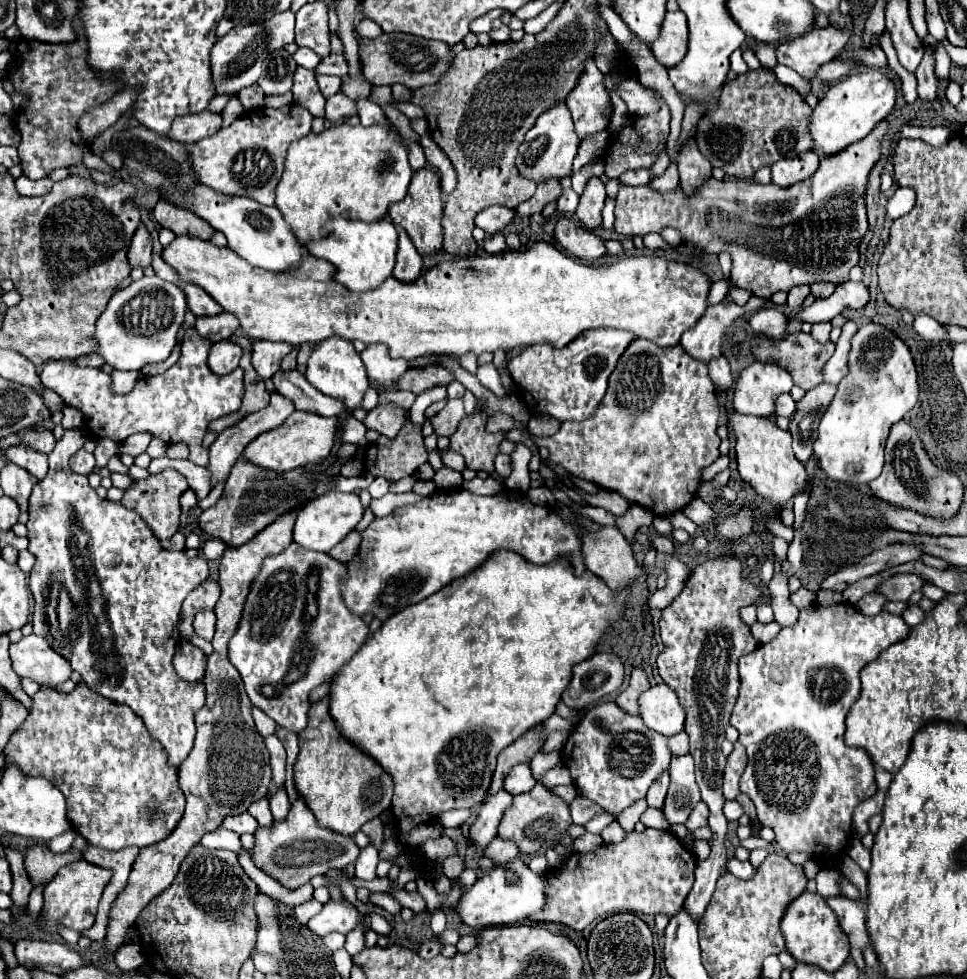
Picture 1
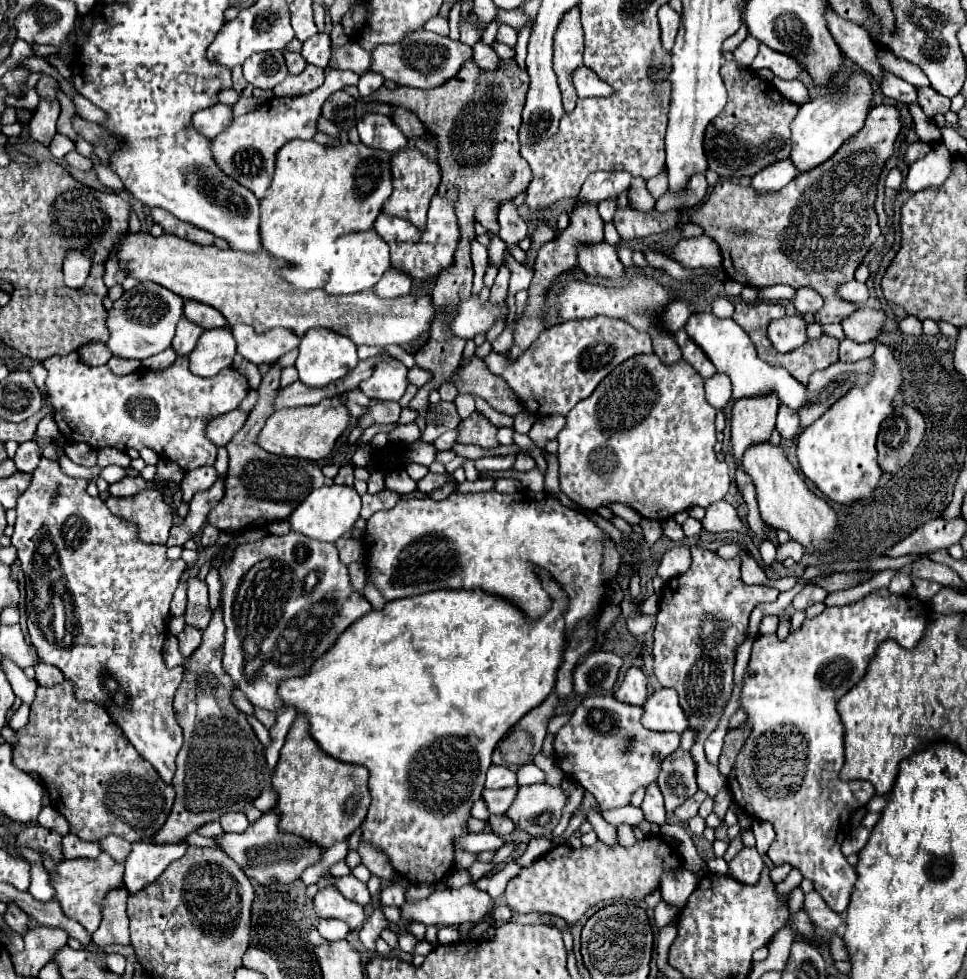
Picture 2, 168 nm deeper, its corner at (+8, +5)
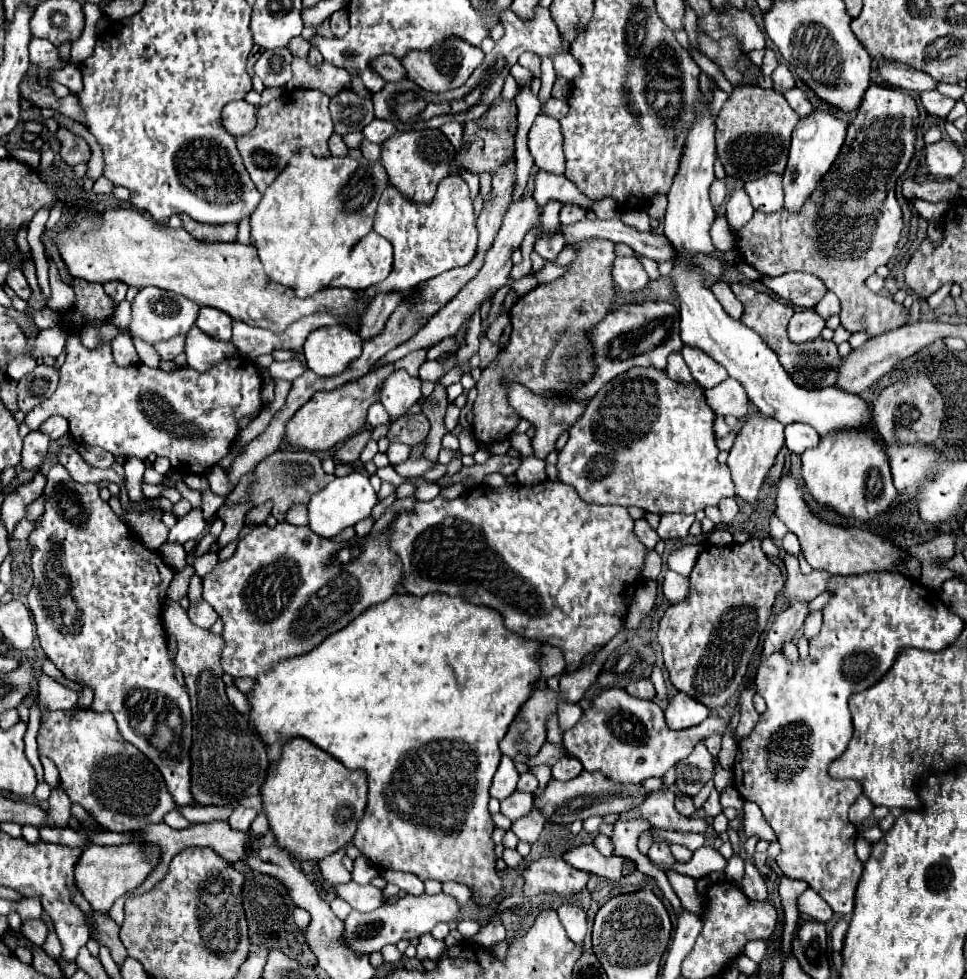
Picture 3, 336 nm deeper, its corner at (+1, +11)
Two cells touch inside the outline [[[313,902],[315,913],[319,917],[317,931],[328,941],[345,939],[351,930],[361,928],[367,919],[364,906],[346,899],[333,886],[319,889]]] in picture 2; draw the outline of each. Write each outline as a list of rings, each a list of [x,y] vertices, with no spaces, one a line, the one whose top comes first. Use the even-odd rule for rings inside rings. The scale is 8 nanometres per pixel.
[[[333,886],[323,887],[313,898],[314,910],[319,920],[337,918],[348,924],[350,930],[357,930],[364,924],[365,907],[350,901]]]
[[[323,918],[319,920],[317,931],[321,937],[328,941],[338,941],[345,939],[346,935],[351,931],[348,924],[337,918]]]

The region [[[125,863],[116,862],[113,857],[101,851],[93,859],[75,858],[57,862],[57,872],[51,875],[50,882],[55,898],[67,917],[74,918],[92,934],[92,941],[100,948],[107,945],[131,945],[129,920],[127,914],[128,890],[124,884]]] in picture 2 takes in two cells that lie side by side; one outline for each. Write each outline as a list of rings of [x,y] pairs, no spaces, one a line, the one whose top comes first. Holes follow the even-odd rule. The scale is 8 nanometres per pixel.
[[[101,851],[93,859],[75,858],[57,862],[57,872],[51,875],[50,882],[55,898],[67,917],[81,923],[90,934],[94,934],[102,922],[102,911],[107,893],[125,886],[125,863],[116,862],[113,857]]]
[[[125,886],[107,893],[102,911],[102,922],[92,941],[100,948],[107,945],[131,945],[127,914],[128,890]]]

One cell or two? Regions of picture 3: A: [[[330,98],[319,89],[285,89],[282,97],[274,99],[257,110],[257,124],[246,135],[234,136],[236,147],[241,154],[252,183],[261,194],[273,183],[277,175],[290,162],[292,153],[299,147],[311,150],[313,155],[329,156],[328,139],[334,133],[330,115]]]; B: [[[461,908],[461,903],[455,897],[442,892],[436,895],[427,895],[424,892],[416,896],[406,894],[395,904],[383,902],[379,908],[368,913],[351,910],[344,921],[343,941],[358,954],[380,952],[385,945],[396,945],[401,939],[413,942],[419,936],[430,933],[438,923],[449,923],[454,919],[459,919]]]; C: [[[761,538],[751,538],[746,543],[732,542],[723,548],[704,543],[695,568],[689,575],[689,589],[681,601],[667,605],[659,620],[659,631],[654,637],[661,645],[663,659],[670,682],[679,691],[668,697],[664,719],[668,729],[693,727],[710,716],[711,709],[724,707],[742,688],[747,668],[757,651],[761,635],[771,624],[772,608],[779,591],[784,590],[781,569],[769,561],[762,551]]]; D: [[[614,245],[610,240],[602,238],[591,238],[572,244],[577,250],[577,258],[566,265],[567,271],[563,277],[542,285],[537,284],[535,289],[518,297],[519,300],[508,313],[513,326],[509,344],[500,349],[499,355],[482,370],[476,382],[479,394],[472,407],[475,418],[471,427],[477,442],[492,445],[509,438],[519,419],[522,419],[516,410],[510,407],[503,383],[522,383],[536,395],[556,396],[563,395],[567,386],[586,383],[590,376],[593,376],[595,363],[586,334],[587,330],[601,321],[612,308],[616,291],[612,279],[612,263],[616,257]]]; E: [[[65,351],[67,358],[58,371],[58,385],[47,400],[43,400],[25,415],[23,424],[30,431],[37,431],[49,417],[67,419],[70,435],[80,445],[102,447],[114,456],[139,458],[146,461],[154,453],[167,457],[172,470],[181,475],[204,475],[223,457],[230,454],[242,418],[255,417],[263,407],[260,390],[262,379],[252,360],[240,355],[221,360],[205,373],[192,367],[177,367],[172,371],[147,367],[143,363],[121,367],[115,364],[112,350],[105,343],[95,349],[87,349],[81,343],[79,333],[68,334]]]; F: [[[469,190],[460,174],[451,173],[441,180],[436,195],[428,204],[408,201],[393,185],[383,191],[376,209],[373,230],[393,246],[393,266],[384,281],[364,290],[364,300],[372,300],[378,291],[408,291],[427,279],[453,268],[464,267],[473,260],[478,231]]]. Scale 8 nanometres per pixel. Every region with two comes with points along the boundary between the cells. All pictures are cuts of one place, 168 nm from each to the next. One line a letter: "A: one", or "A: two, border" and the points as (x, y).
A: one
B: one
C: two, border (679, 692), (685, 692), (692, 698), (702, 702), (709, 710)
D: one
E: one
F: one

